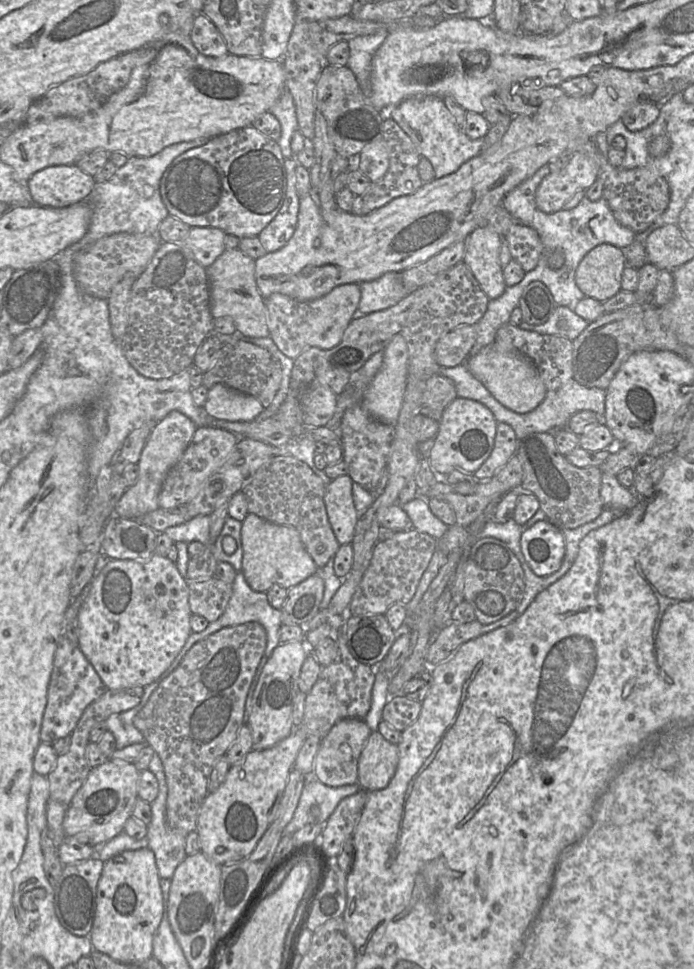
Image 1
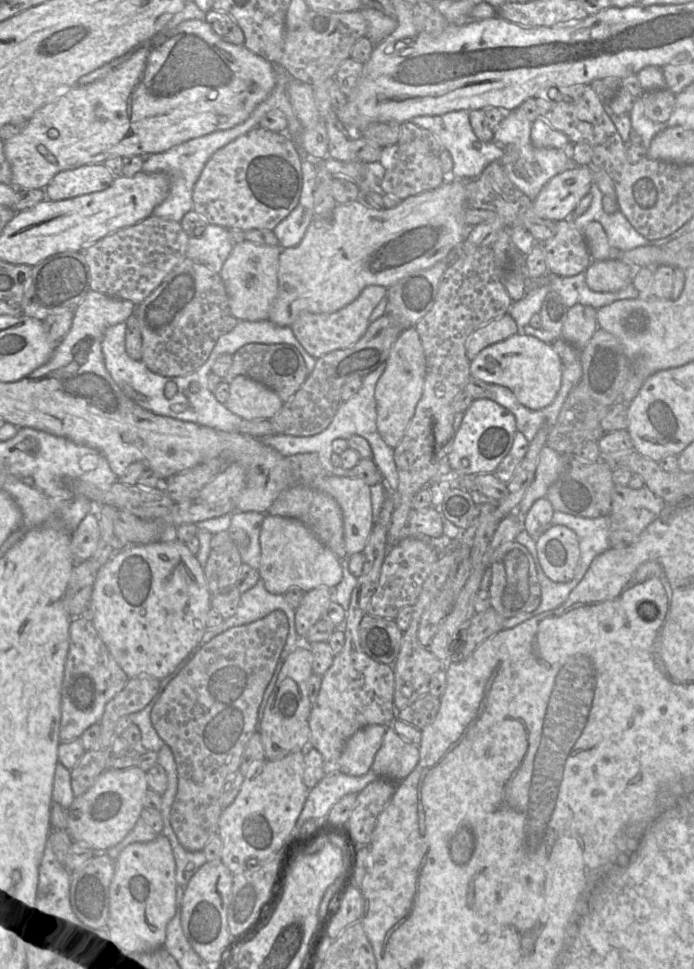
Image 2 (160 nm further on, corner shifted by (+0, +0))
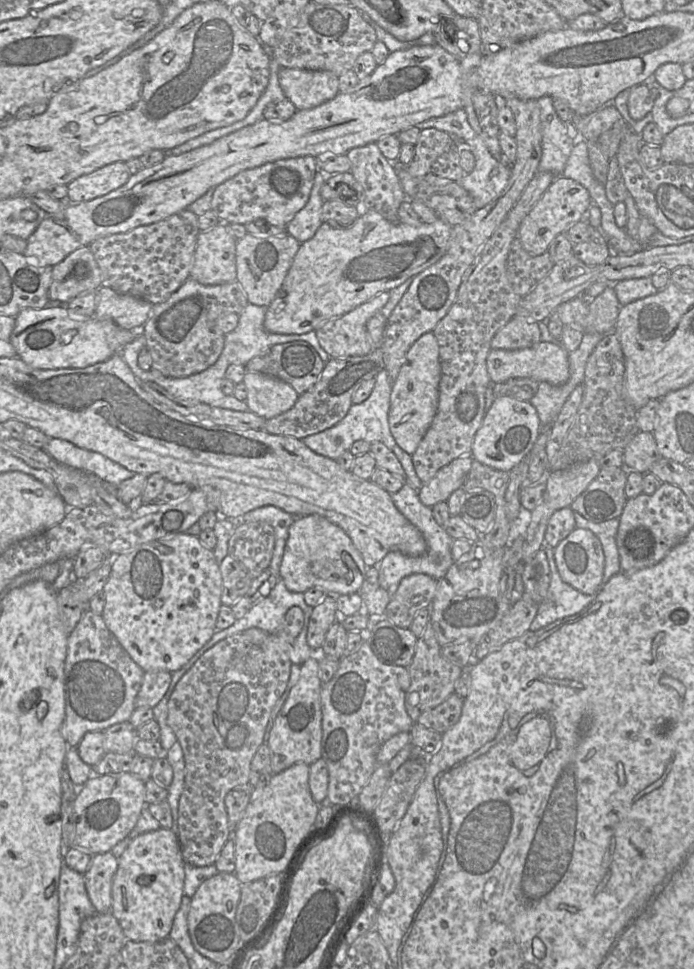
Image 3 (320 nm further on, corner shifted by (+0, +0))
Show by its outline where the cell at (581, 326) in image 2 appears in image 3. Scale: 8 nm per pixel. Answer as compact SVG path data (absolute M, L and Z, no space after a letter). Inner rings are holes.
M608 287L595 298L588 298L589 316L585 333L607 334L615 329L622 305L613 287Z

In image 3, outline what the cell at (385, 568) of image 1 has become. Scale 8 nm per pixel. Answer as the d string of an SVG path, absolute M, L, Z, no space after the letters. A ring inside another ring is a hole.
M416 573L404 577L385 610L385 617L398 627L409 628L416 613L431 605L437 580L433 577Z

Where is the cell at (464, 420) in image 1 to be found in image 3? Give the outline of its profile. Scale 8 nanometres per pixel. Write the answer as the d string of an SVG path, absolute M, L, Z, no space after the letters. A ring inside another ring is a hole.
M497 397L475 435L471 456L491 468L510 472L533 449L542 429L537 411L529 401Z

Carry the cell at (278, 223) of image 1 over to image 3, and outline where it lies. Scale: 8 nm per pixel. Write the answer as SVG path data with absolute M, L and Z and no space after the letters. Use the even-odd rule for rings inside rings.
M322 172L316 173L306 205L296 213L285 227L287 234L293 236L300 243L311 239L323 223L321 220L321 208L324 200L321 197L320 190L326 177Z

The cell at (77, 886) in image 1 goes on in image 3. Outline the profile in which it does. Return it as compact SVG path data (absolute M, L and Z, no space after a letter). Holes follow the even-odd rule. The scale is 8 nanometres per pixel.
M106 852L94 855L83 874L87 894L97 913L110 912L112 881L117 868L118 859Z

